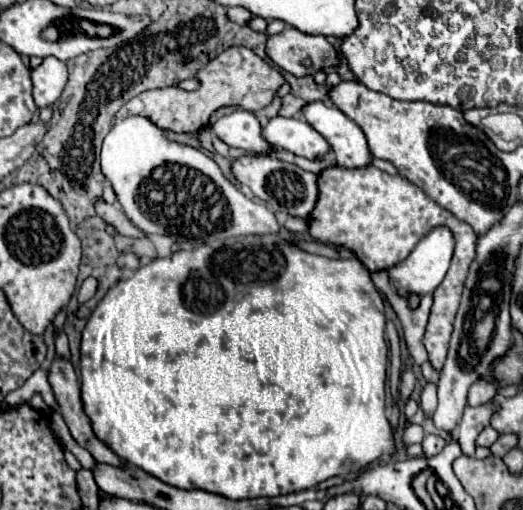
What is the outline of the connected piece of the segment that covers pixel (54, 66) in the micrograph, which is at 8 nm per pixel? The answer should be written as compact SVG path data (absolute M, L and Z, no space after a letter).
M54 56L44 58L44 62L36 70L32 70L32 84L34 84L32 94L36 106L44 108L54 104L60 98L66 80L68 80L66 64L56 60Z

